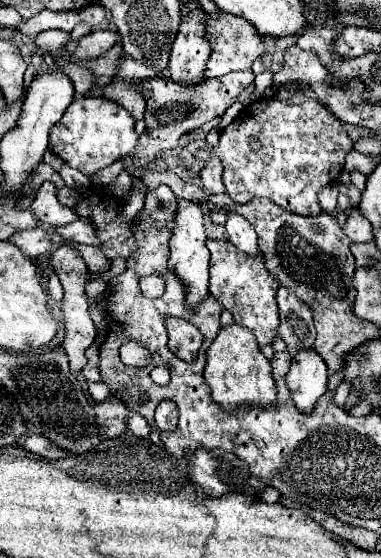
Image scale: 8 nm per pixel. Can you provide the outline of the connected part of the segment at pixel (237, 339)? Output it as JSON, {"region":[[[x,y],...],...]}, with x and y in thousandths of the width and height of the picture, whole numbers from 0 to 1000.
{"region":[[[619,579],[583,590],[541,636],[546,636],[546,651],[535,661],[535,679],[556,697],[556,715],[577,726],[583,737],[609,740],[635,726],[703,733],[724,722],[730,701],[724,701],[724,683],[714,679],[709,647],[688,636],[672,604],[661,604],[651,590]]]}

